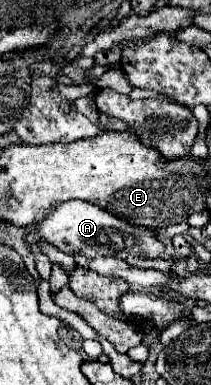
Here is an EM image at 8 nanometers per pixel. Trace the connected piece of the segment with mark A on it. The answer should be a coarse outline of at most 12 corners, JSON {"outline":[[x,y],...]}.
{"outline":[[84,200],[58,204],[26,228],[86,258],[158,258],[156,230],[130,226]]}

